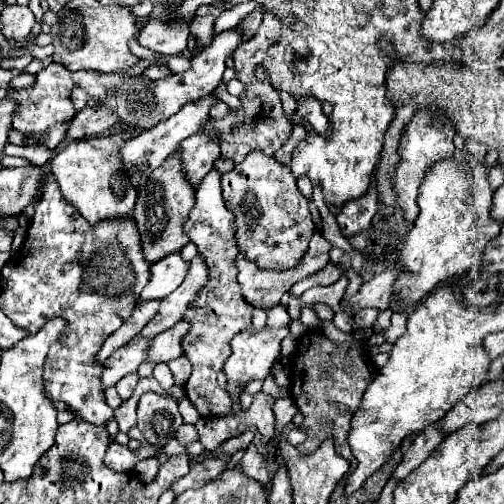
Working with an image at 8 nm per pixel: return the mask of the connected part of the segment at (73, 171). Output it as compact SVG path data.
M119 134L71 142L51 160L51 172L65 200L69 200L91 226L103 220L123 220L133 212L137 194L129 178L121 180L121 158L117 158L117 148L121 148L123 142Z

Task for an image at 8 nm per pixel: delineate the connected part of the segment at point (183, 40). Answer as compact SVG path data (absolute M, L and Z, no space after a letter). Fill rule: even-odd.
M151 20L139 32L137 42L159 54L179 54L187 50L187 38L189 26L185 26L185 22L165 24L161 20Z

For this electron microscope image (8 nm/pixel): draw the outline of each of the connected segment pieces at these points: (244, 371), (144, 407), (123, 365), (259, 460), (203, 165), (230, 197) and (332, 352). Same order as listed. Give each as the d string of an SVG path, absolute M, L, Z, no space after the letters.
M265 326L263 330L255 332L253 328L245 330L245 332L239 332L233 340L231 340L231 348L233 348L233 354L227 358L225 362L225 378L227 378L227 392L231 396L233 402L239 402L239 394L243 392L243 388L251 382L251 380L265 380L267 374L271 372L271 366L273 362L279 358L279 352L281 352L281 340L289 334L289 328L269 328Z
M147 392L139 398L137 428L151 446L165 446L175 438L175 432L181 424L183 418L173 398L163 398L157 392Z
M135 336L129 344L113 352L105 362L103 362L103 374L101 374L101 386L103 390L115 386L123 376L137 372L139 364L145 358L145 346L149 346L151 340Z
M251 444L245 452L245 456L241 458L241 470L245 476L257 480L261 486L265 486L269 482L269 474L267 474L267 462L265 458L257 452L257 448Z
M193 134L181 142L181 164L183 174L191 186L199 186L199 182L209 174L215 160L219 158L217 138L209 138L205 134Z
M255 152L255 162L251 162L249 154L245 162L221 176L221 190L227 208L235 214L235 238L245 258L249 262L257 262L261 268L289 270L297 266L301 254L305 254L309 246L315 224L307 198L299 192L297 180L289 174L289 168L275 162L273 156Z
M319 330L307 332L299 344L297 352L291 356L291 398L295 400L299 412L305 416L303 424L299 426L307 438L299 446L301 456L307 456L315 452L323 440L333 438L335 450L343 458L349 458L353 462L353 454L347 448L347 434L349 434L349 422L353 412L357 410L369 382L377 376L377 368L373 366L371 358L353 344L333 344L329 342Z

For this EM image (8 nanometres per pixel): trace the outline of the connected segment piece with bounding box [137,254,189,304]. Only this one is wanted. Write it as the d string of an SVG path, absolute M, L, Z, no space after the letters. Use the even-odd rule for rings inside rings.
M171 254L169 258L157 262L157 266L151 266L151 278L141 290L137 304L147 300L161 300L167 294L171 294L183 282L187 268L189 262L181 260L181 254Z

